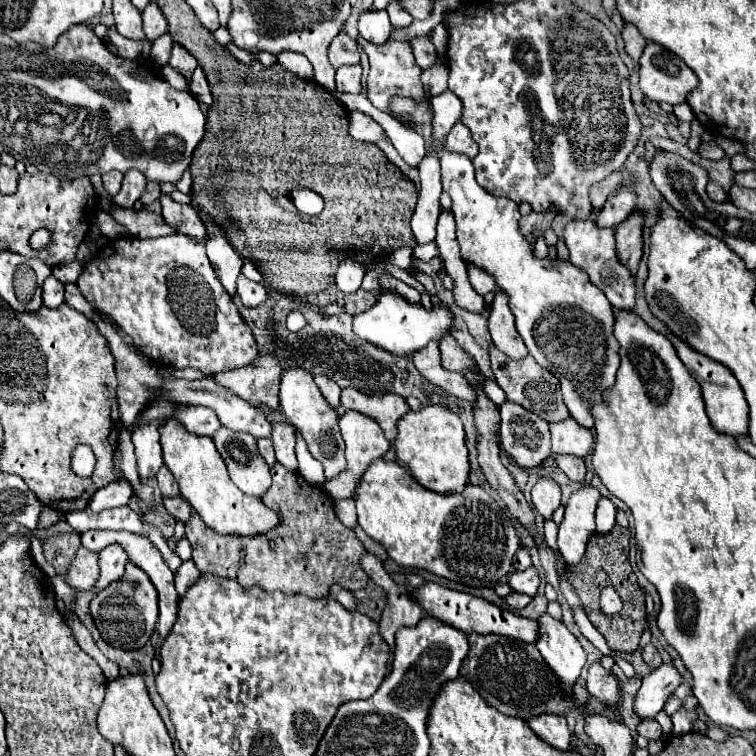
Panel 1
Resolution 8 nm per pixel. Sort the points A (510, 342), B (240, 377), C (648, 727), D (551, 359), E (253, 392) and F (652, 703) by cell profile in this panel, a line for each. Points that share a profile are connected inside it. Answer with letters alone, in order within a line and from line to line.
A
B E
C
D
F

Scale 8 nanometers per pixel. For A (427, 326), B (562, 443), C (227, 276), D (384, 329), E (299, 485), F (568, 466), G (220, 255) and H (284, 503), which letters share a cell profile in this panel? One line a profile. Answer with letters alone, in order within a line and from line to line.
A D
B
C G
E H
F

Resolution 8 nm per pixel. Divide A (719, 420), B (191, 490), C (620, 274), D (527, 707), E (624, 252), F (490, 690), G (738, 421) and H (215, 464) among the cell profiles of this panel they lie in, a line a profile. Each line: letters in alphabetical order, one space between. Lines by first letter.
A G
B H
C
D F
E

